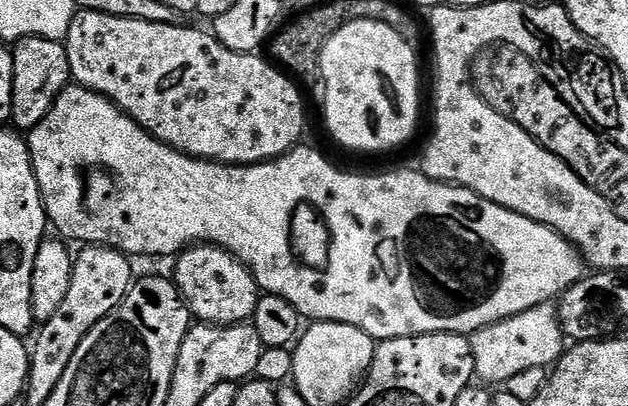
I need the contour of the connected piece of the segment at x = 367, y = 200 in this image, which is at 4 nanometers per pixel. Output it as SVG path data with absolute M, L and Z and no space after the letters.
M76 84L66 86L63 93L55 100L51 112L47 112L43 120L39 120L37 127L28 131L27 141L48 225L52 229L54 226L62 234L58 234L62 239L70 243L109 246L112 250L118 250L120 254L132 256L134 259L169 257L172 259L194 244L222 246L227 253L236 256L249 269L262 292L283 296L283 300L287 300L301 313L302 319L313 322L342 322L359 328L367 332L367 336L382 342L420 334L471 336L477 330L487 328L491 324L502 322L511 316L519 316L519 312L527 312L527 308L543 306L560 299L569 287L581 281L587 270L580 253L559 232L527 216L511 212L499 204L491 204L491 200L483 200L466 186L454 186L428 178L420 169L393 170L390 174L348 174L347 171L332 166L319 151L312 150L311 147L305 146L306 144L294 146L281 158L255 162L251 166L239 166L208 158L193 158L184 150L176 150L157 138L152 138L134 118L130 118L104 94L97 94L85 86Z

